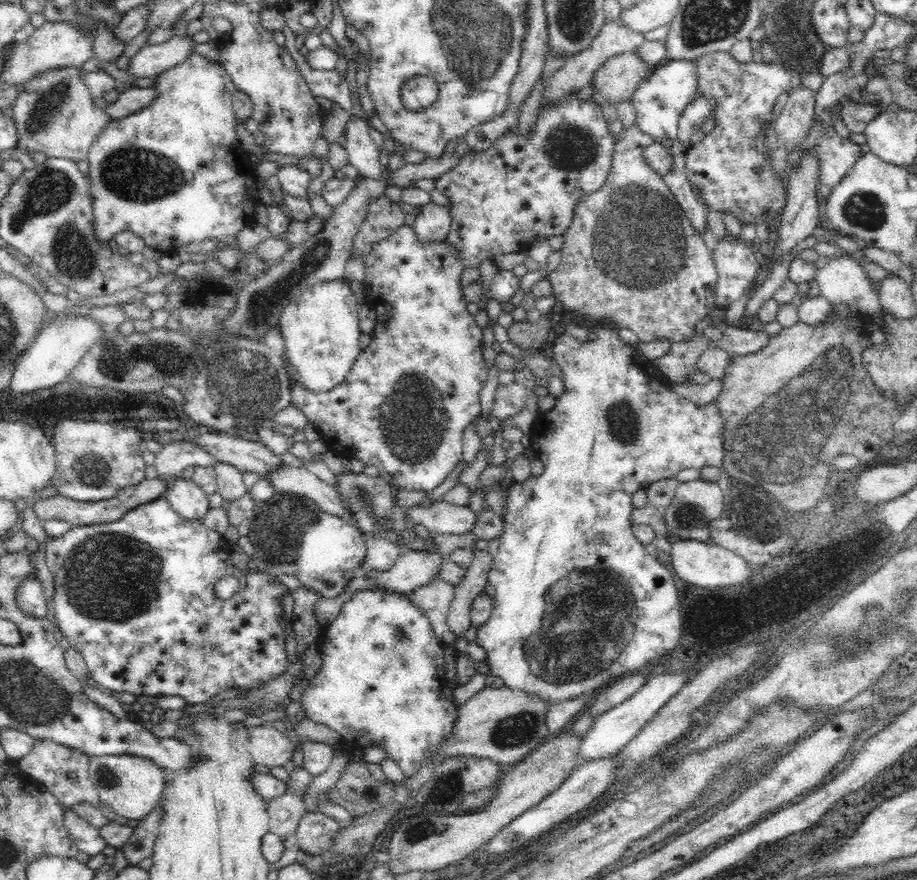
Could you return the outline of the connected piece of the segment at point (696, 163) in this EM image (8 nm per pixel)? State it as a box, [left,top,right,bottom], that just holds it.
[686,51,795,224]

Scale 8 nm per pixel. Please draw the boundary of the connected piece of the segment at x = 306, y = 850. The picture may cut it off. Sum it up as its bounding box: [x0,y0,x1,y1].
[295,812,344,856]

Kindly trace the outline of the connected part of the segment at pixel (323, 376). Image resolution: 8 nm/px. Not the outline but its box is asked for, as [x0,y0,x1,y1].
[279,278,362,392]

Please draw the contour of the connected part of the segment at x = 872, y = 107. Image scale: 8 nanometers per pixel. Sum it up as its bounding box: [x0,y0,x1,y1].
[837,88,881,134]

